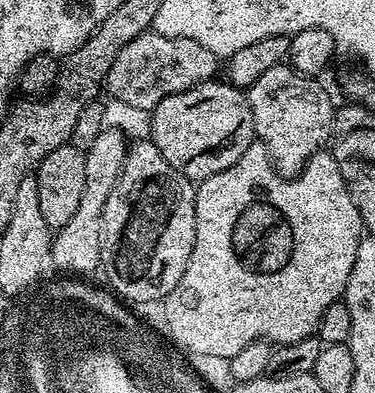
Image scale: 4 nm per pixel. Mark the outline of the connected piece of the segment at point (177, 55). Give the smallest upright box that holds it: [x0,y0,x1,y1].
[104,29,219,113]

